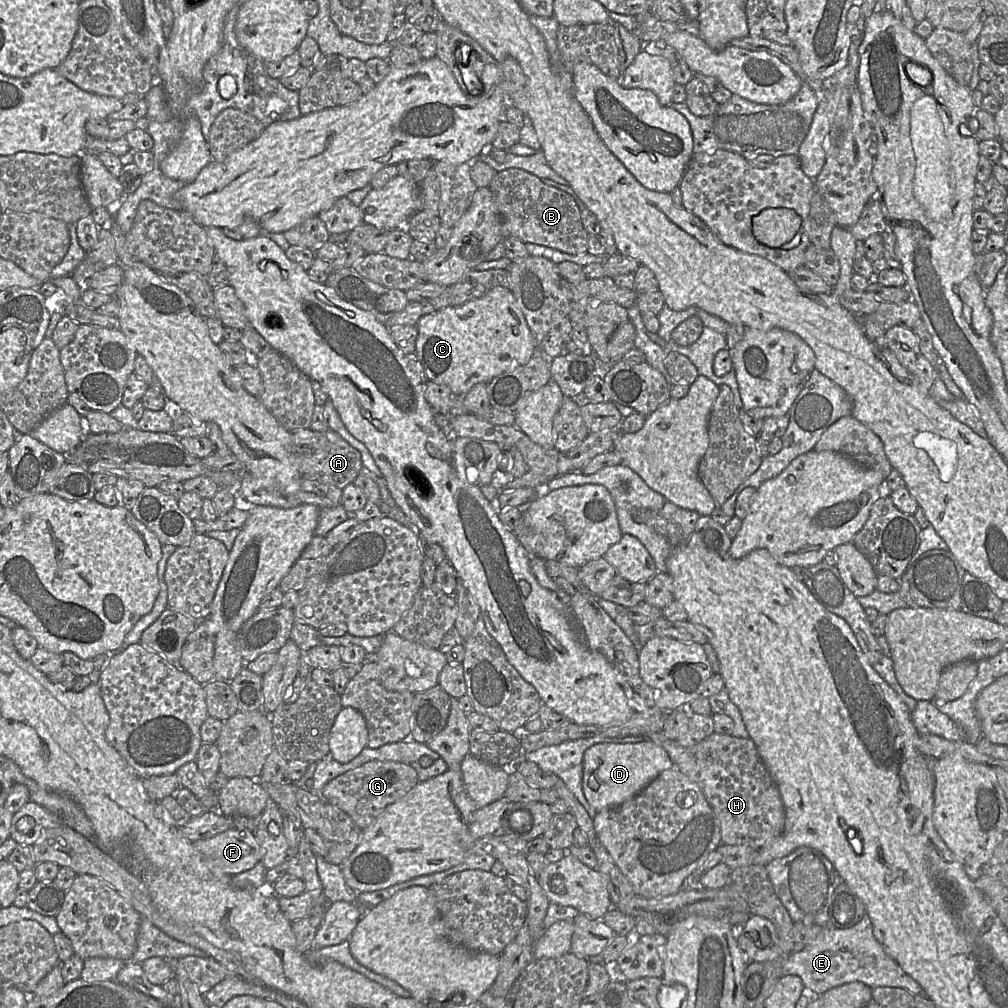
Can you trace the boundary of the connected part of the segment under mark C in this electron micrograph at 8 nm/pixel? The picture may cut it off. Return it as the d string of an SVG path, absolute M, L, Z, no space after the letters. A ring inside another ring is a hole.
M501 286L461 306L447 306L426 314L419 319L417 327L416 357L428 380L449 386L456 396L464 396L473 386L488 384L495 376L527 364L536 352L536 343L514 295Z

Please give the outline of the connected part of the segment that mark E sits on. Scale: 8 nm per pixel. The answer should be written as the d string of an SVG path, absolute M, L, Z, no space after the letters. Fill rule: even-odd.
M867 913L849 928L824 927L814 941L789 956L781 971L782 977L787 975L799 976L804 986L815 994L822 994L850 982L861 982L870 988L897 987L914 994L925 995L920 984L904 972L877 941Z

